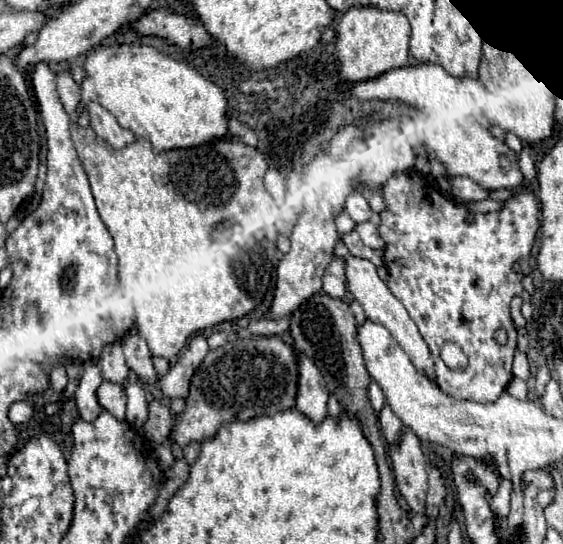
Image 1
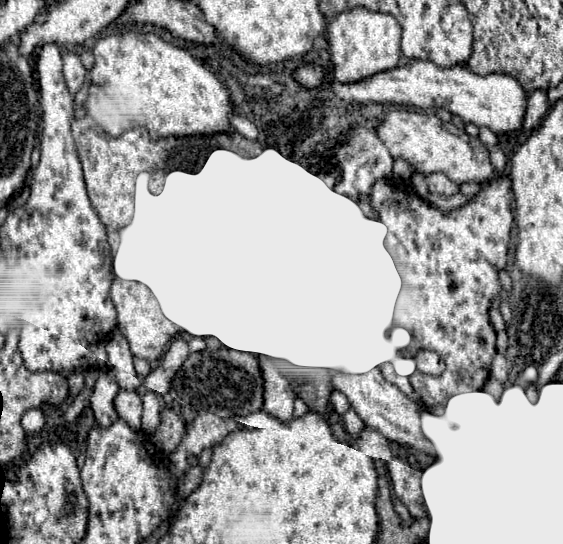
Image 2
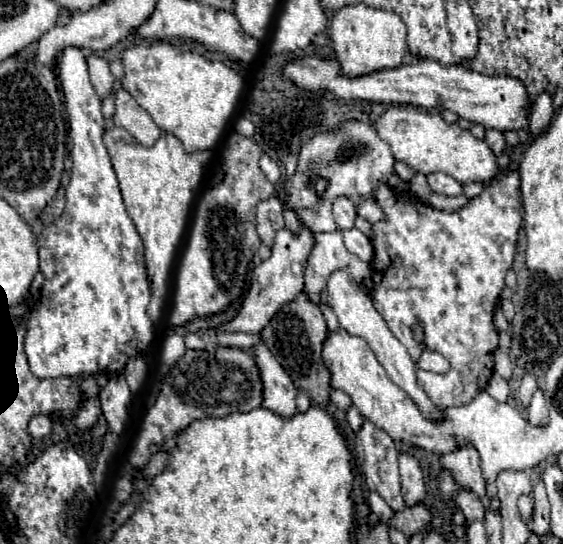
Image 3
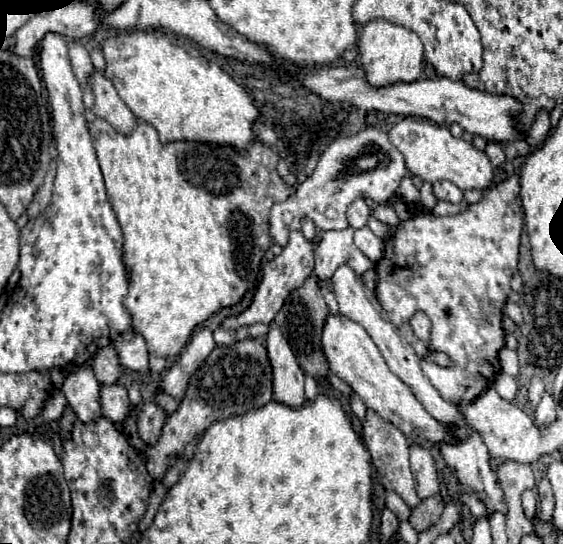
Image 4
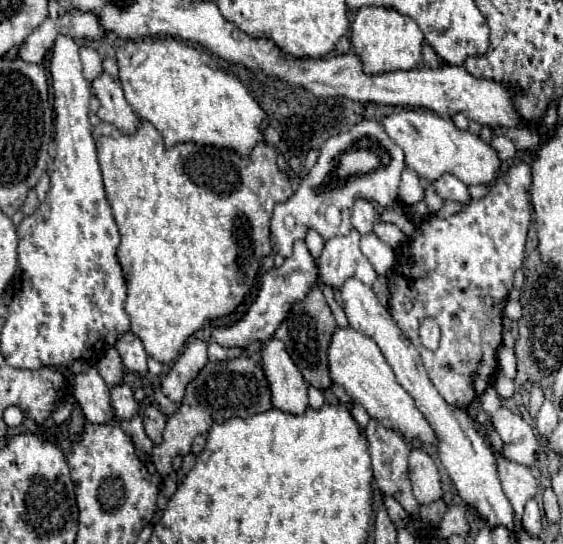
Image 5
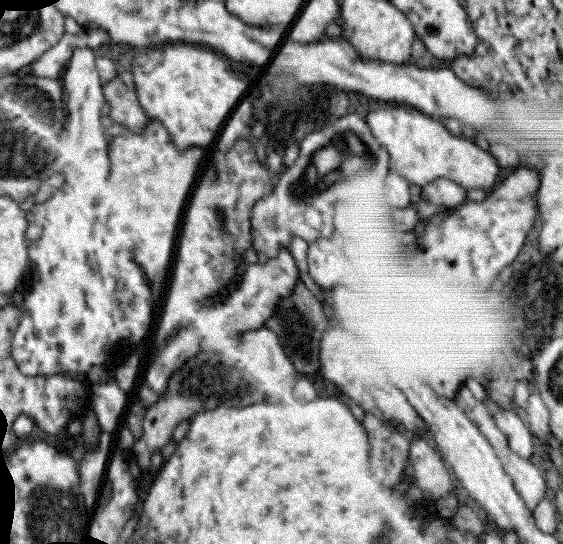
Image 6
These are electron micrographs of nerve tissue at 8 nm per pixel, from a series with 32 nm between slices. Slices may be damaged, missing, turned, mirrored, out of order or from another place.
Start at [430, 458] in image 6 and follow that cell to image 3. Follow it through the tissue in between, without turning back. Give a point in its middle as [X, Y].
[414, 489]

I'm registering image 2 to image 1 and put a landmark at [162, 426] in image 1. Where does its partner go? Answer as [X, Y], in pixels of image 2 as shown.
[175, 434]

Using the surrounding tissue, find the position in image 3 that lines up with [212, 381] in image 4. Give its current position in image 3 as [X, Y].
[188, 382]

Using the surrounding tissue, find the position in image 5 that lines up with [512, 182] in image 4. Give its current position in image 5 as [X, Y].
[521, 175]

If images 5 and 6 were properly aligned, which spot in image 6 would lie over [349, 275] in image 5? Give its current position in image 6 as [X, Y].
[337, 281]

